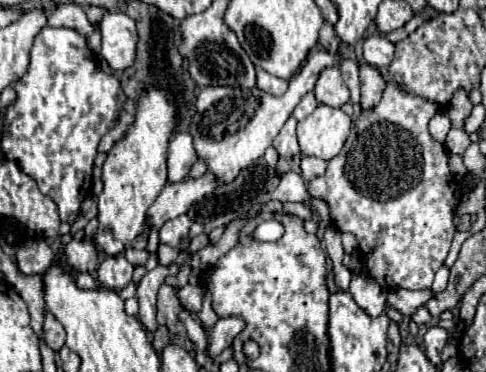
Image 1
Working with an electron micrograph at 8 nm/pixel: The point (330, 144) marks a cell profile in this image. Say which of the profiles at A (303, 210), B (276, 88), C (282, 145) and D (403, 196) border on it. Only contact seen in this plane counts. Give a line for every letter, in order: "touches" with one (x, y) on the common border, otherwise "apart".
A: apart
B: apart
C: touches (297, 139)
D: touches (344, 141)

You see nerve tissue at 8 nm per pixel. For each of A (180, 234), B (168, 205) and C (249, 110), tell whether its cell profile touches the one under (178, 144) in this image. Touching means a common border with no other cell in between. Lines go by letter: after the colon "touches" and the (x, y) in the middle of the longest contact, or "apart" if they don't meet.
A: apart
B: touches (176, 181)
C: touches (192, 142)

